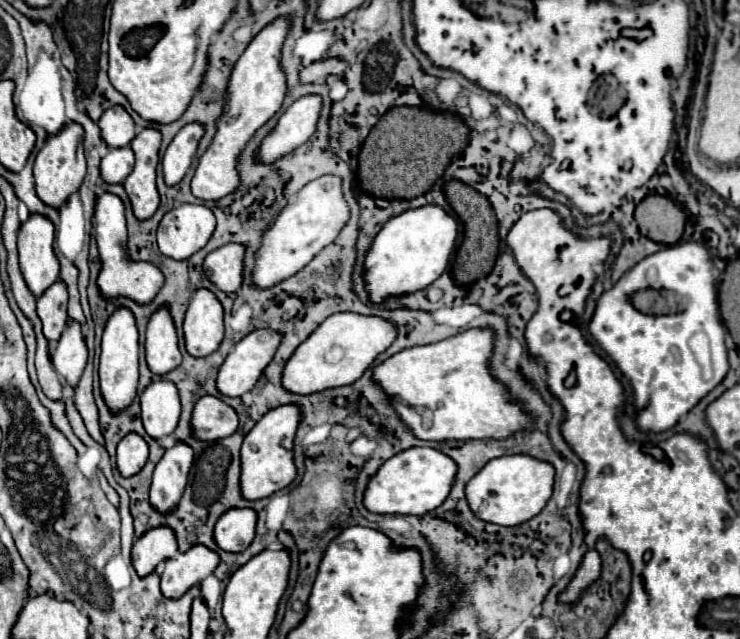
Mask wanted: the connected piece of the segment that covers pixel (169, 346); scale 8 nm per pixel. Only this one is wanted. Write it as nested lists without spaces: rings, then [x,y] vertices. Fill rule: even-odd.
[[[167,307],[157,309],[145,333],[145,361],[151,373],[165,375],[181,365],[177,333]]]

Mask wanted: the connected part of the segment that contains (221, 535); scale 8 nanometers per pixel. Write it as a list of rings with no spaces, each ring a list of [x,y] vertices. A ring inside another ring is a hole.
[[[231,509],[231,513],[223,513],[223,517],[219,517],[213,539],[219,549],[227,553],[241,553],[253,541],[255,525],[257,513],[253,509]]]

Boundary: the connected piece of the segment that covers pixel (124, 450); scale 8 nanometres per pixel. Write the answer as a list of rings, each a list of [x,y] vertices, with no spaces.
[[[125,435],[117,445],[117,469],[123,477],[131,477],[139,473],[139,469],[147,461],[147,443],[137,435]]]

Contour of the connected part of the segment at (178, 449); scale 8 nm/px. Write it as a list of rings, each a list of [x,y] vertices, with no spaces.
[[[177,443],[167,449],[163,459],[153,471],[153,483],[149,489],[149,503],[159,513],[169,513],[177,507],[187,485],[193,453],[191,447]]]

